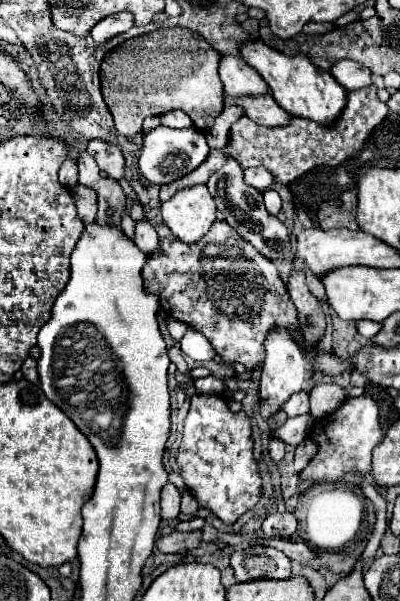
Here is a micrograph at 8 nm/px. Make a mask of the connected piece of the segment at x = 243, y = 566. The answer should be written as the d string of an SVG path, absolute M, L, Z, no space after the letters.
M251 546L247 550L233 552L231 568L237 582L291 576L291 560L271 546Z

